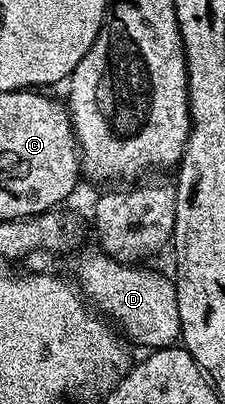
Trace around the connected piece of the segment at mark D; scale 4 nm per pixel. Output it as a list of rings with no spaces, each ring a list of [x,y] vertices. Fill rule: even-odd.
[[[97,253],[81,261],[76,281],[85,300],[119,326],[129,342],[150,351],[171,348],[180,336],[176,284],[169,276],[140,268]]]

